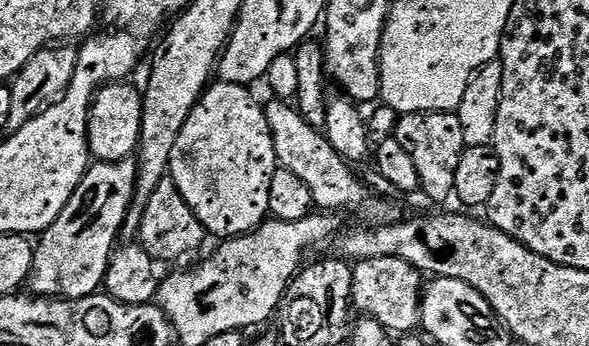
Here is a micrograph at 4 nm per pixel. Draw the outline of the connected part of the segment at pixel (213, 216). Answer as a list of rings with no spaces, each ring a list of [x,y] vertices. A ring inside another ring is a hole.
[[[227,81],[211,84],[188,115],[176,139],[176,147],[170,152],[169,180],[176,183],[180,195],[184,195],[184,203],[192,207],[196,219],[211,238],[229,239],[253,233],[267,220],[270,211],[268,191],[272,191],[272,175],[276,175],[280,166],[266,110],[254,102],[250,92],[245,85],[233,85]]]

